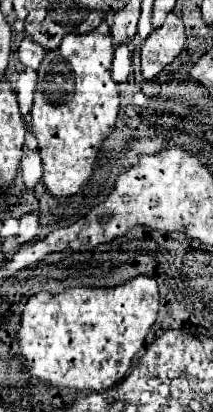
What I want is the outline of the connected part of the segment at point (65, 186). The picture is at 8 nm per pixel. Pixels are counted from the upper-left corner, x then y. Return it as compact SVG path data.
M107 21L85 35L63 37L57 49L49 49L39 67L39 81L31 109L31 129L41 149L43 183L55 197L81 191L93 173L101 141L111 133L119 109L117 83L111 77L113 37Z

